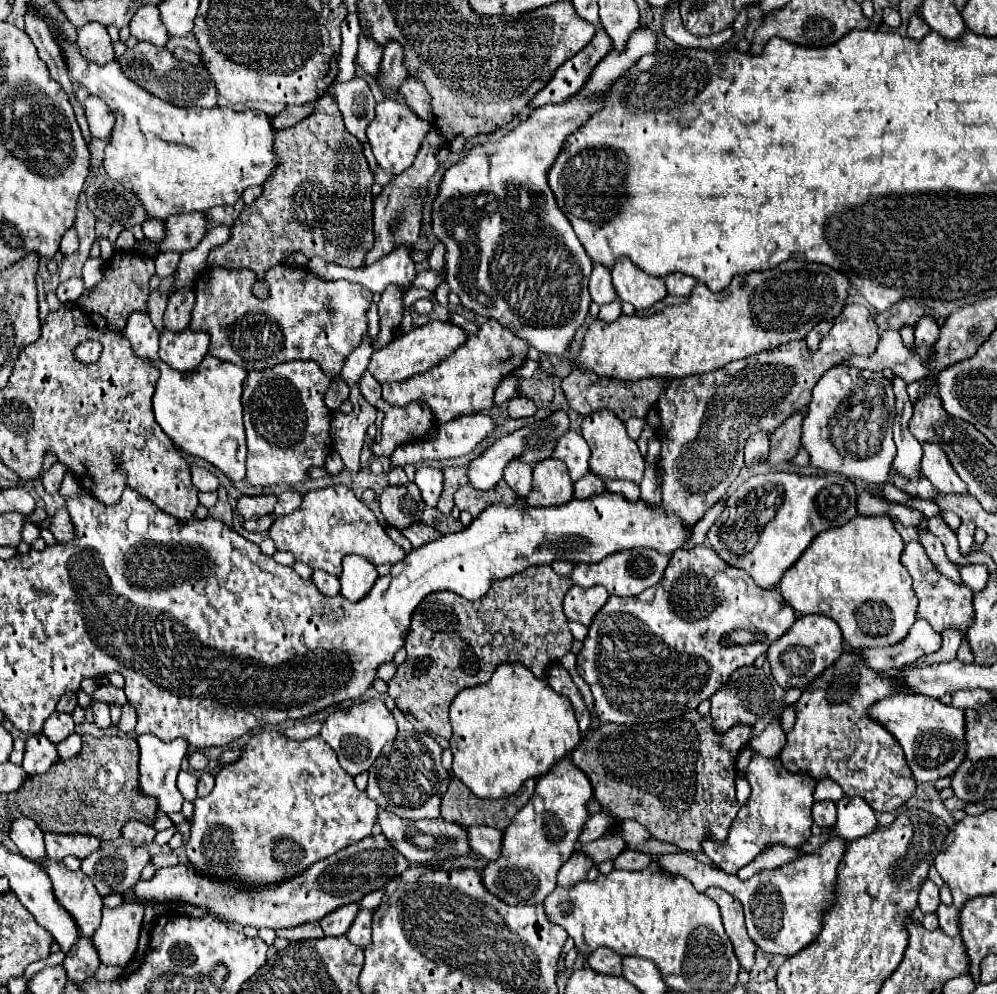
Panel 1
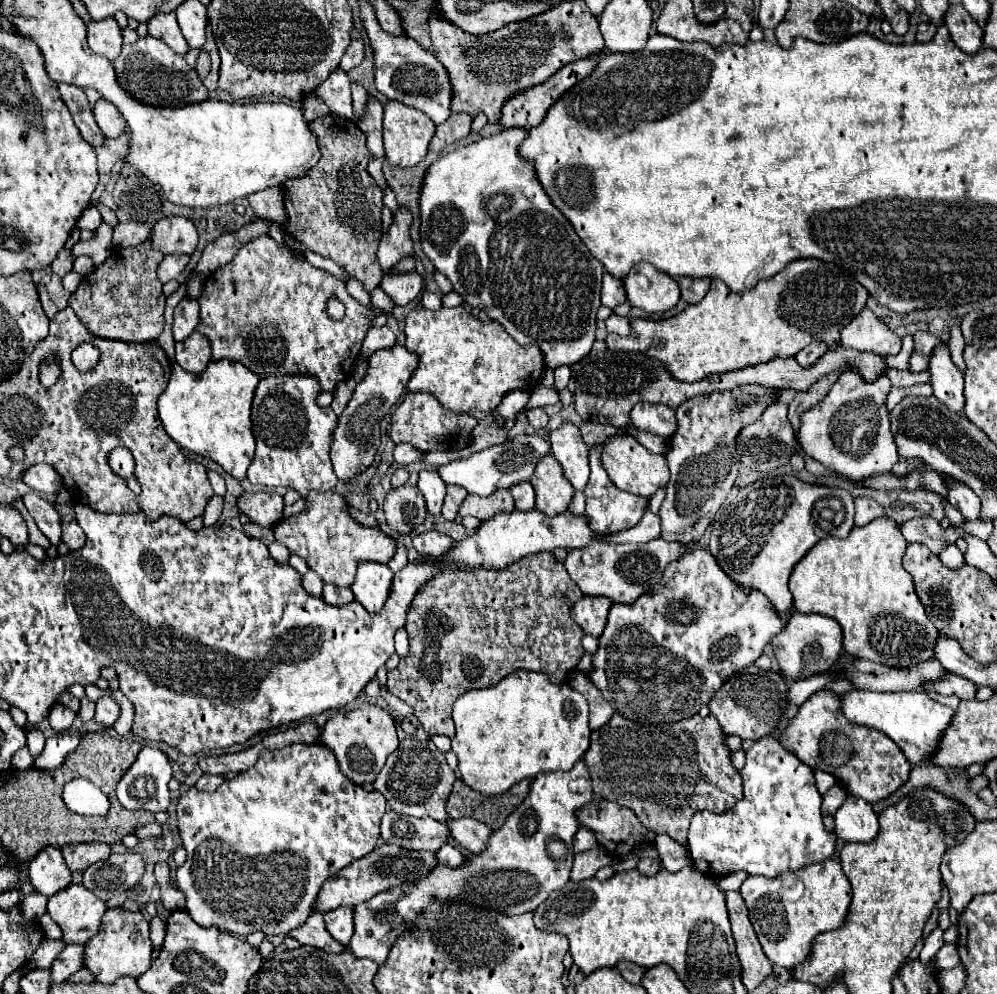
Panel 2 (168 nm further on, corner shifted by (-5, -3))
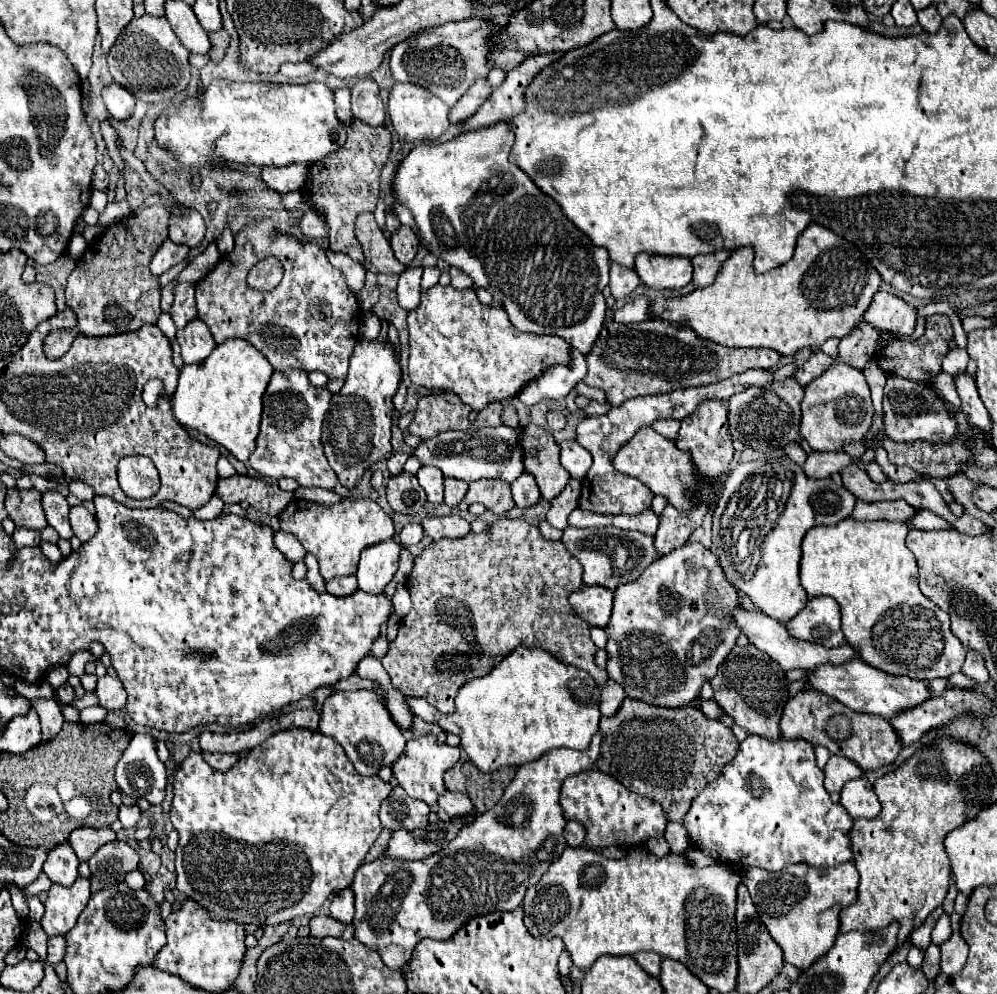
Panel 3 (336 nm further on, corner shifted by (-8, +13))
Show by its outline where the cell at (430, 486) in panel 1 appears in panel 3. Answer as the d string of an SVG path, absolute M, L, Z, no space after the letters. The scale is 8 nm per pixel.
M422 466L418 470L418 482L428 494L428 502L440 504L444 496L444 474L434 466Z

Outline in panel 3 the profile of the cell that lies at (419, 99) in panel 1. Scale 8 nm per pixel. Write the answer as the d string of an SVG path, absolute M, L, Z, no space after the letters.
M470 18L462 22L450 22L444 26L436 26L432 30L416 32L404 42L396 44L390 52L390 70L396 82L410 82L430 90L434 96L444 100L448 106L456 104L456 100L474 84L480 76L484 78L490 70L486 66L488 54L488 38L500 26L492 26L486 20Z

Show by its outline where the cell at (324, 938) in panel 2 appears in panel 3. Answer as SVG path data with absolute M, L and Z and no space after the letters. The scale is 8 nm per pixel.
M314 916L310 920L310 932L312 936L336 936L336 938L344 938L344 940L352 940L354 938L354 928L352 924L342 924L330 916Z

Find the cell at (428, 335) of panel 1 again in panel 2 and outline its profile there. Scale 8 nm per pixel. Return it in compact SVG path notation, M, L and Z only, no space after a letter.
M395 344L391 348L377 350L375 354L371 354L367 372L365 372L363 380L355 386L353 398L349 400L347 408L339 416L337 428L333 432L329 458L331 458L337 478L341 482L349 482L349 480L357 478L361 472L365 472L375 462L375 454L381 446L379 424L391 412L391 408L401 400L403 390L405 390L413 370L417 368L415 360L417 358L407 348L403 348L399 344Z

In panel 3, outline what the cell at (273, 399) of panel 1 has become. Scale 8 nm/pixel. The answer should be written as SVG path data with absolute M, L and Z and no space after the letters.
M302 370L274 372L264 392L264 412L260 434L256 438L256 450L250 454L248 464L262 476L270 478L294 478L300 486L320 486L334 490L338 478L330 468L322 448L322 424L330 410L332 392L328 388L314 388L308 374Z

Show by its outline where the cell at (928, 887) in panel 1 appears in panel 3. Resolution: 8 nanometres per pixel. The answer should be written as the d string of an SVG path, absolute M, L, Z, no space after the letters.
M938 906L938 908L936 908L936 910L926 918L926 922L922 924L922 928L912 932L912 938L910 938L910 940L912 940L914 946L918 946L918 948L922 948L922 950L926 950L926 948L930 946L930 932L932 932L936 920L938 920L942 914L944 914L944 908Z

